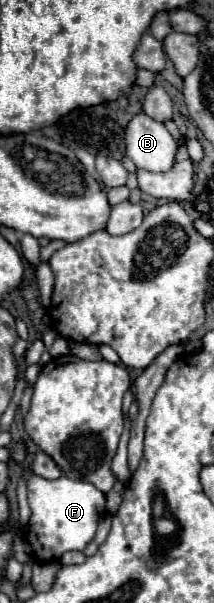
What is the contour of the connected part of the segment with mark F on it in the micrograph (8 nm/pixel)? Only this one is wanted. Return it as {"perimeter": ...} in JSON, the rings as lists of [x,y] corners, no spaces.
{"perimeter":[[[32,474],[28,478],[28,504],[32,514],[28,520],[26,540],[30,542],[36,560],[56,562],[64,552],[82,552],[96,536],[96,526],[104,512],[104,502],[104,494],[90,482],[74,482],[66,476],[46,480]]]}

